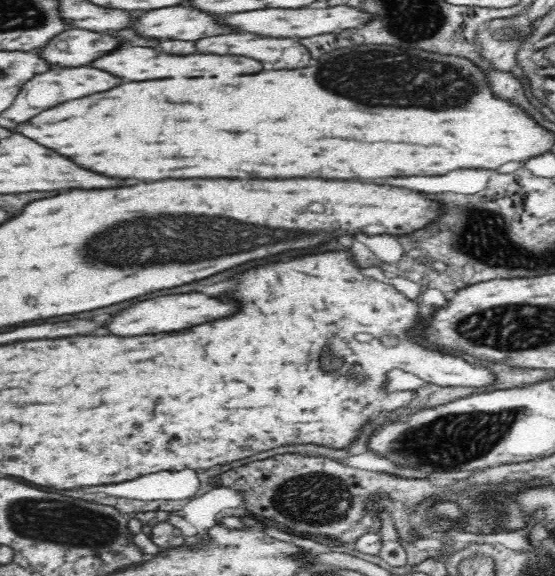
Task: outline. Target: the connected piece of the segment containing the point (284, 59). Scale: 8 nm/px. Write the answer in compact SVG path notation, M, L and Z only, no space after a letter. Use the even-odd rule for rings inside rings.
M219 34L201 38L195 42L199 54L223 54L223 56L247 56L261 62L271 62L281 68L309 66L309 52L291 38L265 38L255 34Z

